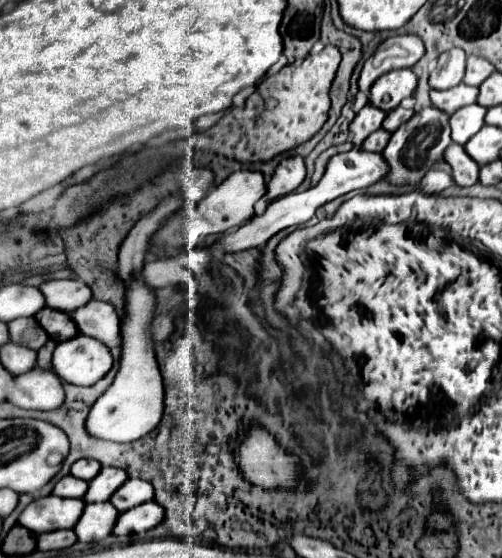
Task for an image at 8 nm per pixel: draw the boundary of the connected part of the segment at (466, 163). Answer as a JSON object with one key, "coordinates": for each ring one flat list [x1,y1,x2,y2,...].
{"coordinates":[[449,145,443,157,453,169,453,181,461,187,475,185,479,181,479,165,467,155,467,151,459,145]]}

